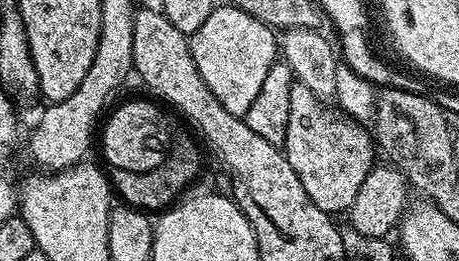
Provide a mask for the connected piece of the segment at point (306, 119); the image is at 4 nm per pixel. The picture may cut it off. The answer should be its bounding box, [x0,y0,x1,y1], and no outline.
[282,82,377,214]

